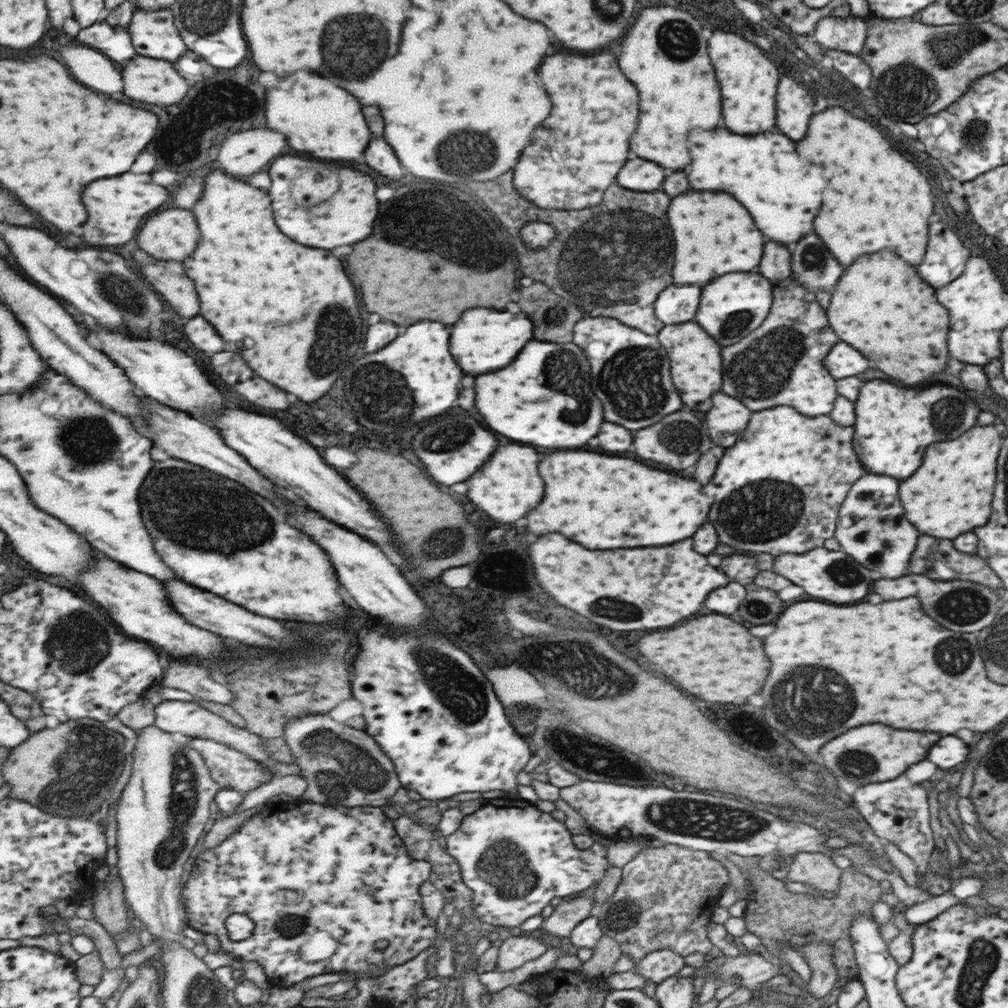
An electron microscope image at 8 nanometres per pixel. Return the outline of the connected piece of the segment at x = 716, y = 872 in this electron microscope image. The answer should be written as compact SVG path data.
M667 844L663 848L643 846L643 850L637 852L635 858L627 862L621 870L623 874L617 884L617 890L605 904L595 908L595 918L599 920L599 928L603 936L613 938L621 946L623 956L629 956L629 960L633 962L631 972L639 972L639 962L647 954L653 954L657 950L673 950L679 956L711 954L713 944L707 936L709 934L707 926L709 922L715 924L713 914L717 902L723 902L723 890L733 886L729 884L729 872L723 866L723 862L719 862L719 858L709 858L707 852L699 852L675 844Z

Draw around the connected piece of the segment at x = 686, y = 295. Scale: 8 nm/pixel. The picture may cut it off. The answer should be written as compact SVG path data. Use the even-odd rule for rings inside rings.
M669 286L663 290L663 294L659 294L659 302L655 302L655 314L659 314L659 320L667 324L687 322L697 310L697 300L697 286Z

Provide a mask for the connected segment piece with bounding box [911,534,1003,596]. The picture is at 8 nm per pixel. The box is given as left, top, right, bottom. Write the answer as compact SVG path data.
M925 536L919 538L919 550L915 550L915 566L911 566L913 574L923 574L927 578L935 578L935 580L963 580L963 582L975 582L975 584L983 584L995 592L999 592L999 596L1003 596L1003 582L1001 578L987 566L985 560L981 560L979 556L969 556L969 554L961 554L957 550L953 550L949 540L939 540L939 538L931 538Z

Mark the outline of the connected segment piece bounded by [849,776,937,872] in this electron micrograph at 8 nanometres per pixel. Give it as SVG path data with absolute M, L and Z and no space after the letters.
M893 778L893 780L887 780L887 782L879 782L879 784L867 784L859 790L853 792L853 798L849 798L851 804L859 806L859 814L863 816L863 820L873 828L875 836L881 838L881 842L889 842L889 844L895 844L903 854L907 854L909 858L913 858L915 866L917 866L917 872L925 872L927 868L927 862L929 862L929 856L935 852L935 842L933 842L933 836L931 836L931 830L929 830L929 806L927 806L927 792L911 782L903 778Z

